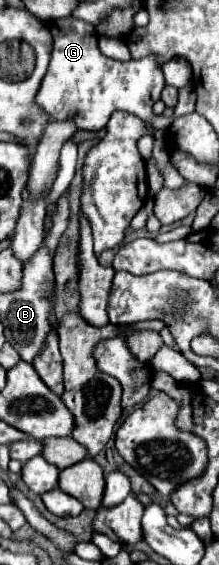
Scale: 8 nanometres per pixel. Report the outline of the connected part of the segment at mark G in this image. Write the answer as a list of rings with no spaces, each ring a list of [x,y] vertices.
[[[73,18],[53,20],[49,22],[49,30],[53,34],[53,56],[35,100],[51,120],[73,118],[79,130],[97,132],[105,128],[111,112],[125,110],[139,118],[151,118],[155,122],[155,130],[159,130],[169,127],[175,118],[195,110],[196,94],[191,86],[186,86],[180,89],[178,111],[171,119],[153,114],[151,108],[161,98],[161,90],[165,88],[163,72],[155,66],[155,58],[141,58],[135,62],[111,60],[99,52],[95,28]]]

